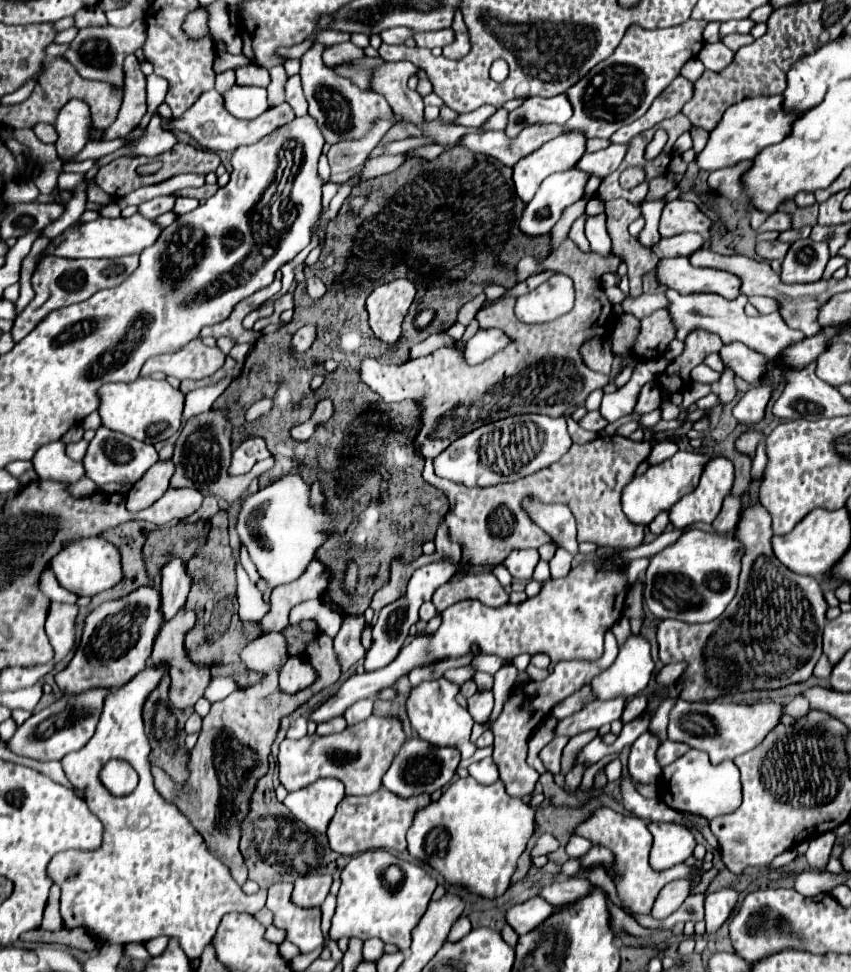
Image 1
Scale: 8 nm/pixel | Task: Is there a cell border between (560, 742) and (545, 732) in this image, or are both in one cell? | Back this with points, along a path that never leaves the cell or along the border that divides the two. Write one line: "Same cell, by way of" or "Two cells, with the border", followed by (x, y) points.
Two cells, with the border (548, 769), (540, 759), (539, 754), (555, 736)

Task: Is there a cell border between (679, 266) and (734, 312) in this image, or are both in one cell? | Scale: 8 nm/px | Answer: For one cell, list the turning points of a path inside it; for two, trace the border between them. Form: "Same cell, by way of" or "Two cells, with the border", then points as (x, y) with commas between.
Two cells, with the border (668, 288), (675, 289), (681, 294), (715, 293), (727, 300), (737, 299), (741, 294)

